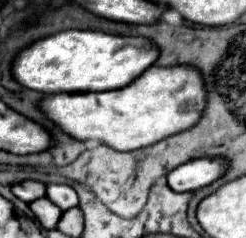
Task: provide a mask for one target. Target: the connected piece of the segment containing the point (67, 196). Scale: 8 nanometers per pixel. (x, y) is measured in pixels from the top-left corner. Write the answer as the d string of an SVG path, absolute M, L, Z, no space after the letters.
M49 184L47 186L47 198L59 206L61 210L69 210L71 206L79 206L77 192L71 186L65 184Z

